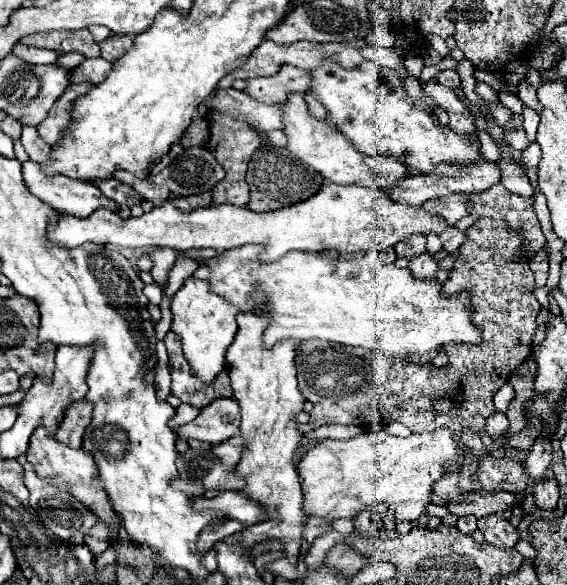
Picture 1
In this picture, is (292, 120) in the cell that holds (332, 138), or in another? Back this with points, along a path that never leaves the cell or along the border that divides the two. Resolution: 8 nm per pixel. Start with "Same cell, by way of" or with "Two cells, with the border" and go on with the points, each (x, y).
Same cell, by way of (304, 121)

